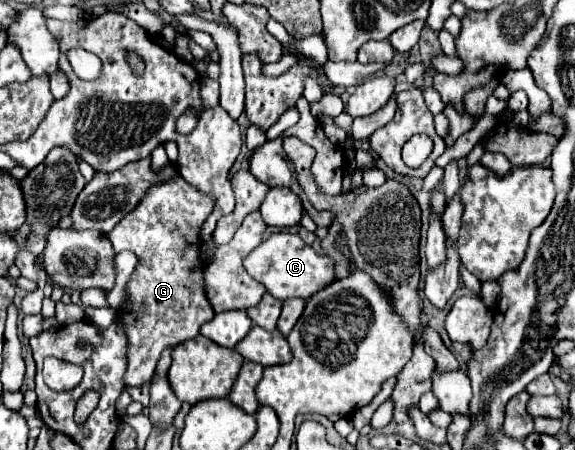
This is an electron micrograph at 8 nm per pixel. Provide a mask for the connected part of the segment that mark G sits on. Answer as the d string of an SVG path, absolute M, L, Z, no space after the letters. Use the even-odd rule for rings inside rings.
M171 177L167 181L151 185L145 197L139 201L139 205L133 211L129 211L113 227L113 231L109 231L109 241L117 253L121 249L129 249L139 257L139 265L129 281L129 301L127 305L119 309L121 321L129 337L129 353L127 353L129 363L125 371L125 385L129 387L151 381L161 351L165 347L173 347L187 339L197 337L201 325L211 321L215 315L205 297L203 285L201 285L203 271L201 269L193 271L193 267L199 263L199 235L197 233L211 211L213 211L213 197L205 197L199 189L189 185L183 177ZM187 235L195 237L193 243L187 241Z

